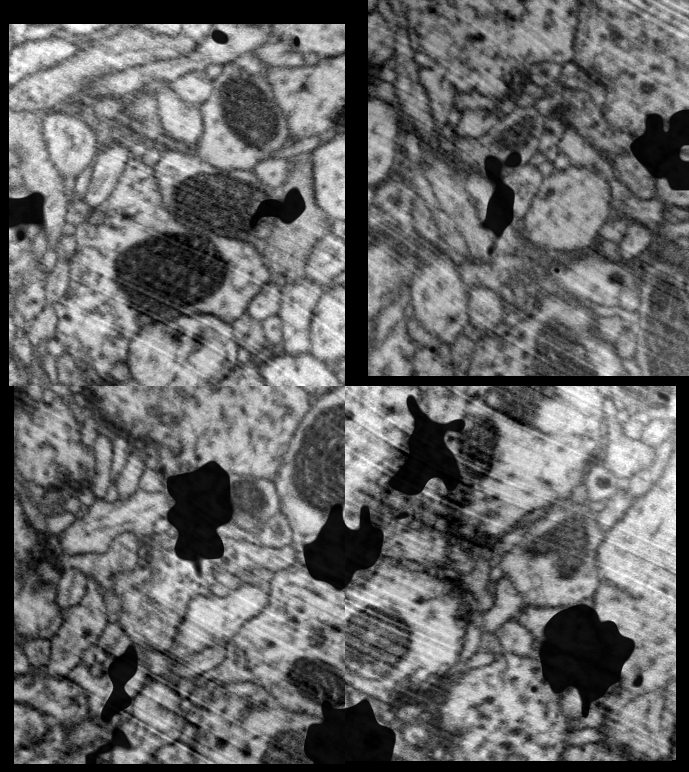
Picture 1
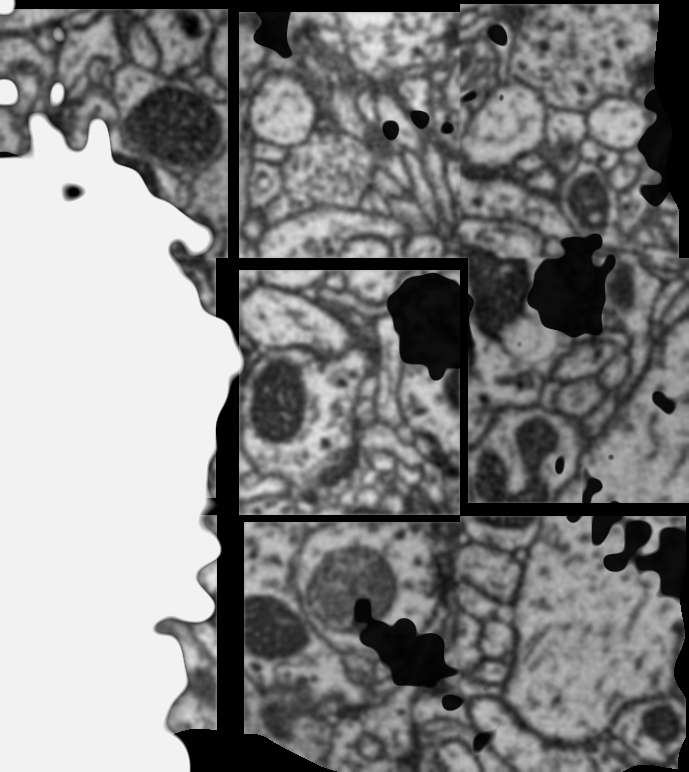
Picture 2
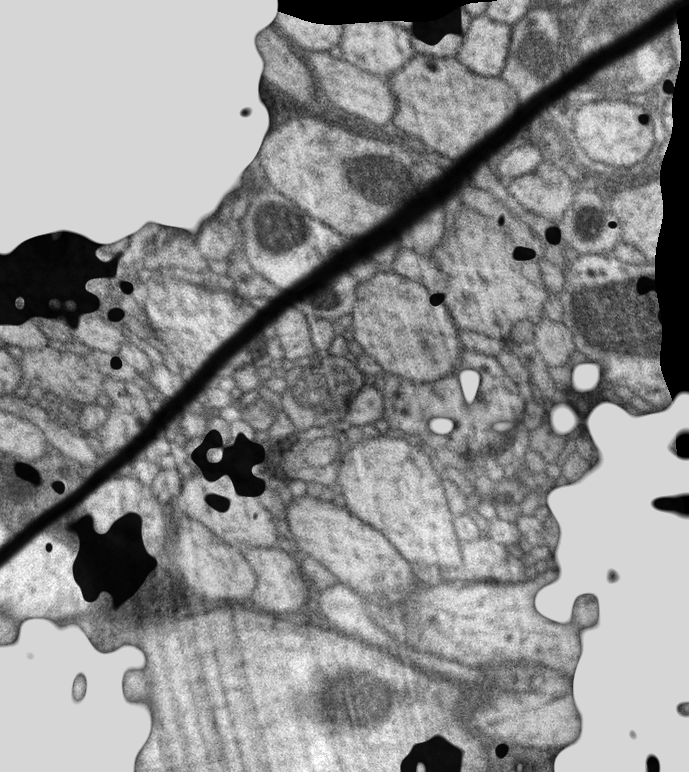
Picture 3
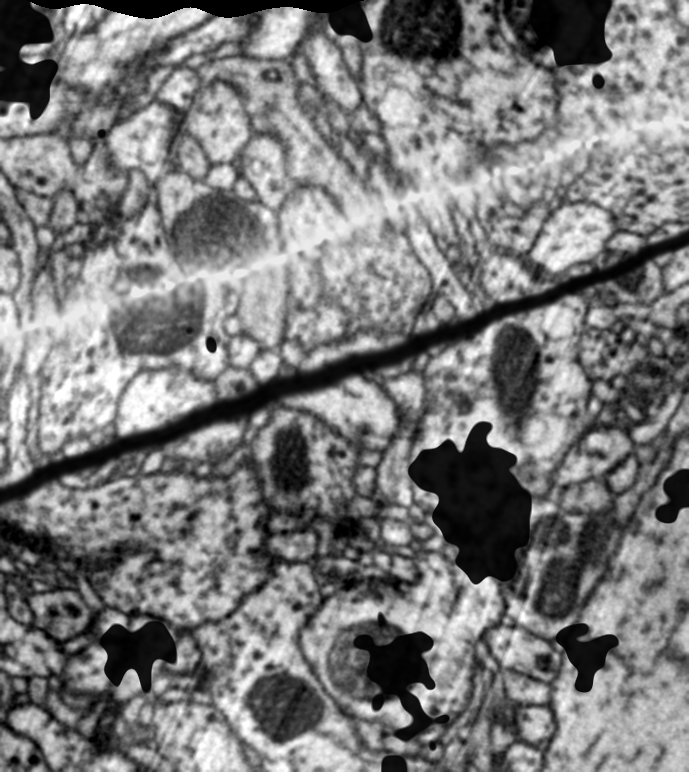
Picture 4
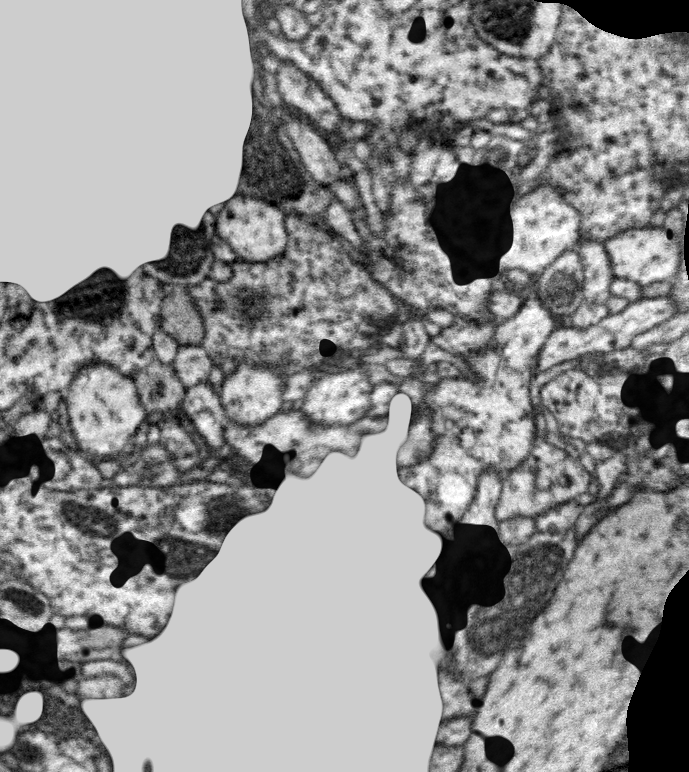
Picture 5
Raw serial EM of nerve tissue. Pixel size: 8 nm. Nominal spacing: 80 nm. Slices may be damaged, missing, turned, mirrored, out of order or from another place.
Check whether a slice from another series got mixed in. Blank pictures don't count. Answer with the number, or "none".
3

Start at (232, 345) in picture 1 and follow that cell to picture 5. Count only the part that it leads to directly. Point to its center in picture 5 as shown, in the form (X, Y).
(104, 406)

